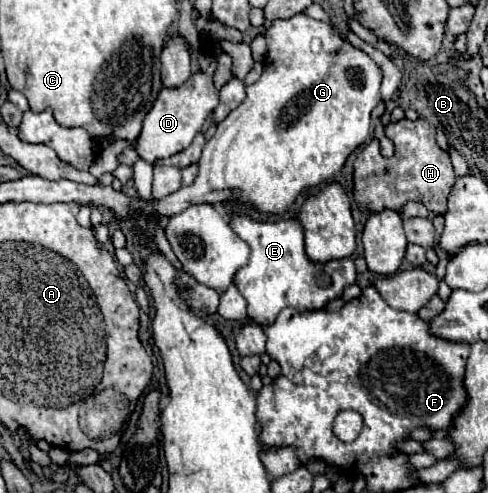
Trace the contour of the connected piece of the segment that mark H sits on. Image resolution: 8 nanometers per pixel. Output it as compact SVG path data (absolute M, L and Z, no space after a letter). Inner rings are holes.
M403 118L401 122L387 124L385 136L395 144L395 154L391 158L383 158L379 154L379 140L375 138L355 158L355 168L363 170L355 176L355 200L369 212L381 212L387 208L399 212L405 202L417 200L433 214L445 214L447 196L455 184L455 172L449 154L435 142L435 128L423 118L417 118L415 122Z

